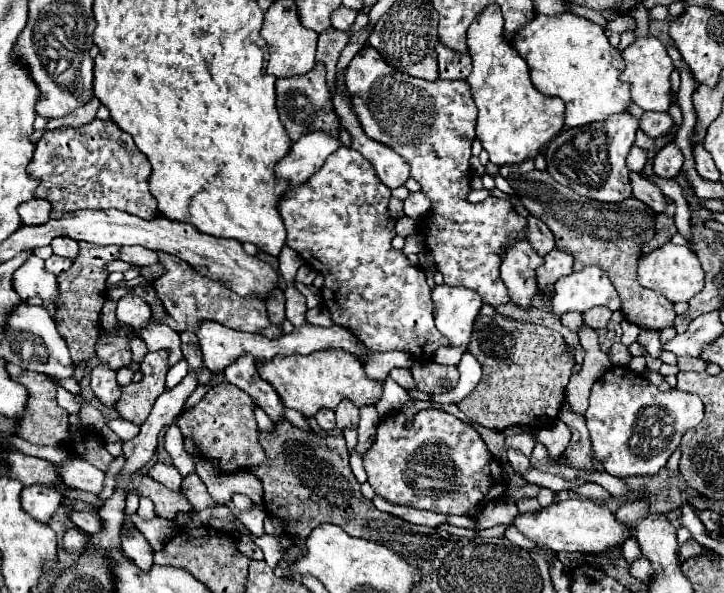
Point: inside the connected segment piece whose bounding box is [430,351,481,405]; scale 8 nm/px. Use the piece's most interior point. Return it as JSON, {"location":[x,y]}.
{"location":[469,369]}

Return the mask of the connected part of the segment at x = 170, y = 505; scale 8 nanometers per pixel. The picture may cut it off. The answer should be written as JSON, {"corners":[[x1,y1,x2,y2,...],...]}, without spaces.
{"corners":[[135,473,131,477,131,487,139,489,139,493,143,497,149,497,155,505,155,515,165,517,165,519,175,519,177,513,189,513,193,511,191,503,187,501,183,491,171,491,165,485,153,481,151,477,141,477,139,473]]}

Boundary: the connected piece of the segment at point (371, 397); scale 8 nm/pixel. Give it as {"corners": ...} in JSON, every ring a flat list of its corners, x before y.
{"corners":[[315,351,311,355,277,355,273,361,267,361,263,365,257,367,259,375,263,381,267,381,279,395,279,399,283,401,285,407,291,407,295,411,299,411,305,417,315,417,317,411,321,409,335,409,335,405,339,405,343,399,353,401,357,407,365,407,365,405,375,405,381,395,383,395,383,383,375,381,371,377,367,377,365,369,361,367,361,363,347,351]]}

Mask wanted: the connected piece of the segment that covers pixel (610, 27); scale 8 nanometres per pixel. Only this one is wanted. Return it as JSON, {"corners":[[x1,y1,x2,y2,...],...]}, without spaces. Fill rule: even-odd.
{"corners":[[619,15,615,21,607,23,607,31,617,31,617,33,623,33,623,31,629,31,635,27,637,27,637,23,631,15]]}

